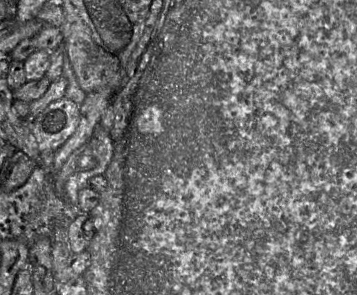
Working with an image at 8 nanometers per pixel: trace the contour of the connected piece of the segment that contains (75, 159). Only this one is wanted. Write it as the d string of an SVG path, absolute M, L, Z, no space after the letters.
M98 125L90 140L72 152L59 172L52 174L53 188L56 194L65 201L64 215L65 220L69 220L69 224L77 215L86 213L79 209L78 192L89 187L91 178L105 173L114 154L114 143L110 134Z

